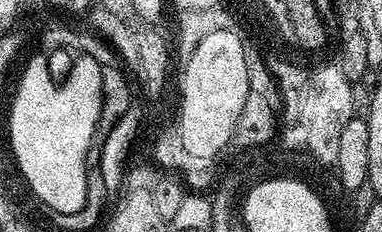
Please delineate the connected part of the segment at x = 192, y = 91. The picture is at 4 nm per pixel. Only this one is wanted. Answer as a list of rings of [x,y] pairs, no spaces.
[[[215,32],[215,36],[207,36],[207,40],[199,44],[193,67],[181,72],[183,81],[179,84],[177,104],[183,107],[183,144],[187,144],[187,152],[195,152],[195,156],[211,156],[211,152],[215,152],[215,148],[231,136],[231,124],[235,124],[235,116],[239,116],[239,108],[243,108],[243,92],[247,92],[249,86],[249,70],[245,66],[245,49],[239,52],[241,44],[235,36],[227,36],[227,32]]]

